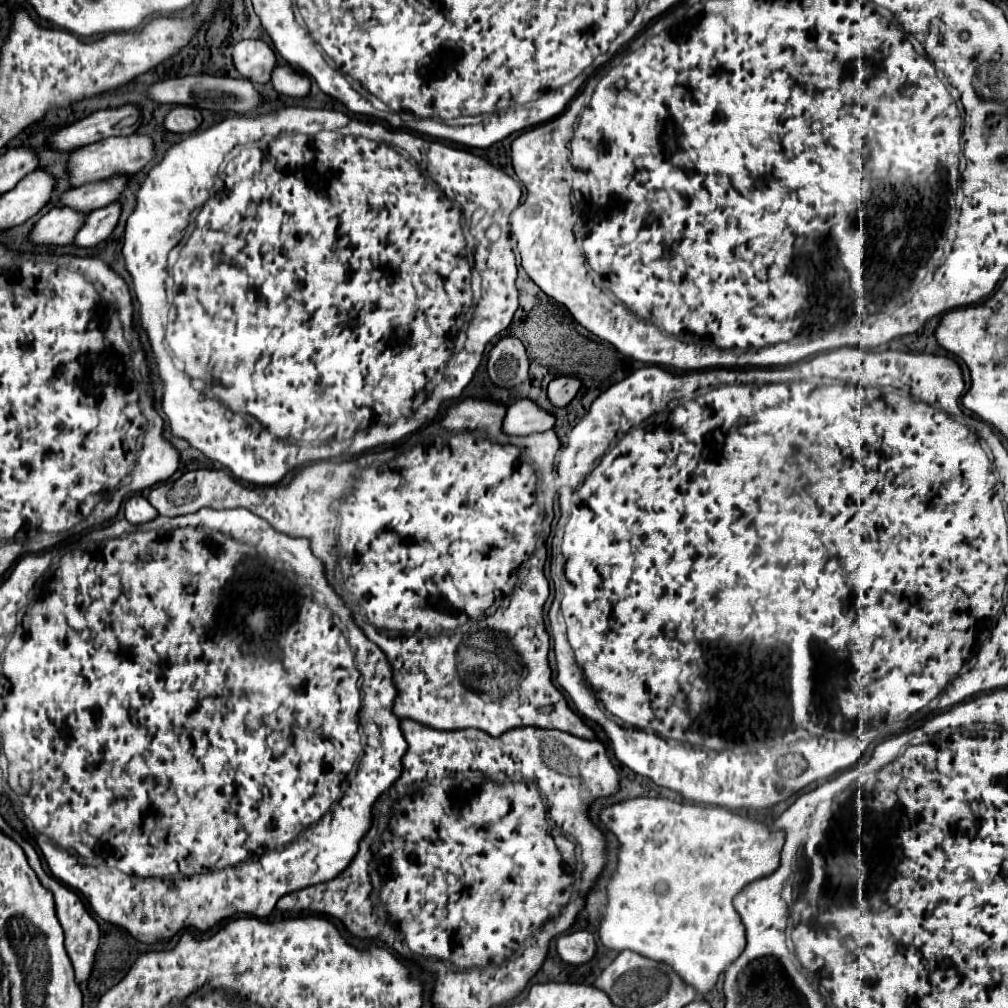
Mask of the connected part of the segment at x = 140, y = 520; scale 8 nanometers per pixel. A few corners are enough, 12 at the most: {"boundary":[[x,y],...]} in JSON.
{"boundary":[[140,494],[126,500],[124,514],[130,524],[144,524],[158,516]]}

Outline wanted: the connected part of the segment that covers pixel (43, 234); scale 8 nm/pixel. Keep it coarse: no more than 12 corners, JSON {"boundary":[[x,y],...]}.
{"boundary":[[52,208],[30,240],[38,246],[72,244],[86,212]]}

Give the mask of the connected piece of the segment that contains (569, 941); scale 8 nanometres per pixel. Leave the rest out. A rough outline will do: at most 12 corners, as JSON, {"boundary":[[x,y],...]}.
{"boundary":[[586,930],[564,934],[556,942],[568,964],[586,964],[596,954]]}

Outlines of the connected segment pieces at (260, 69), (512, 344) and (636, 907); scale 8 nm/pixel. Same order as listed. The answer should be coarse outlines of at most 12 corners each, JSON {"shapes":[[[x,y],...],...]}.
{"shapes":[[[264,40],[234,46],[236,70],[270,82],[276,54]],[[504,336],[490,350],[488,374],[496,386],[526,380],[524,344]],[[634,798],[600,938],[706,994],[746,946],[732,904],[782,832]]]}

